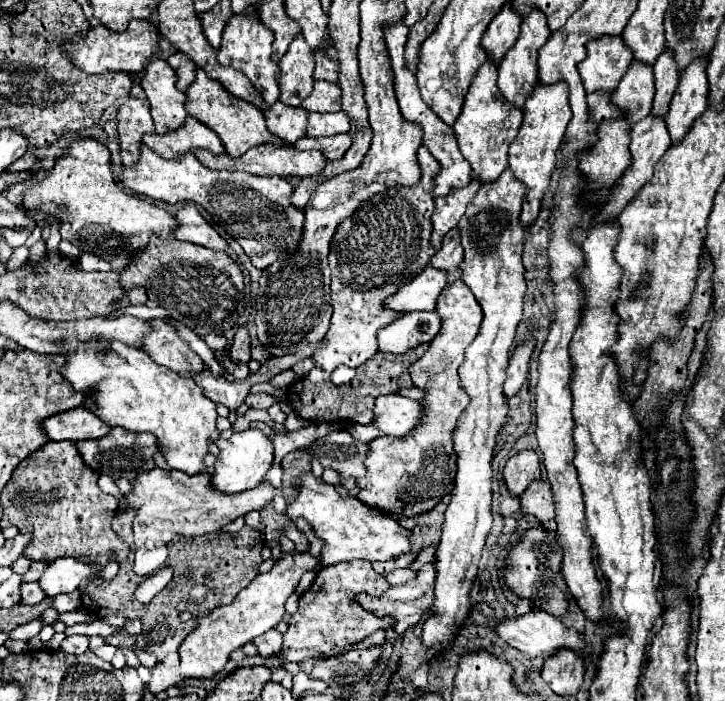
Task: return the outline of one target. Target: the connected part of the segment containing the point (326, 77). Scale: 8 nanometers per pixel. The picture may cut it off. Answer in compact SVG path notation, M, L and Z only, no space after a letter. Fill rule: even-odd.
M316 51L314 59L316 59L314 79L338 85L338 59L336 59L336 53L334 51Z

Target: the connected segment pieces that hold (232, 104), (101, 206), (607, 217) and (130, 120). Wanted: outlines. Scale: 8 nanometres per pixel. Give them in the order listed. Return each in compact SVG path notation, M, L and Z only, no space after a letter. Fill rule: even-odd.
M202 69L196 71L196 79L186 89L186 111L216 133L220 137L226 153L232 157L244 155L250 147L256 147L256 145L264 145L264 143L278 145L280 143L278 137L270 135L270 131L266 129L264 115L258 107L254 107L252 103L246 103L242 99L234 99L234 95L226 93L224 87L220 83L214 83L214 79L210 79Z
M90 137L72 139L64 155L56 159L52 171L24 191L22 205L58 217L62 221L62 239L74 243L80 251L102 257L114 271L122 271L148 243L152 233L166 239L176 229L174 217L166 209L126 193L112 181L110 151Z
M654 115L644 117L640 123L636 123L636 125L632 127L630 137L632 137L632 141L630 141L632 165L630 165L630 169L624 171L624 175L622 175L620 181L618 181L618 185L610 191L608 201L604 203L604 207L600 209L600 213L596 215L596 221L598 221L598 223L602 223L602 221L608 223L608 221L616 221L616 219L618 219L618 215L622 213L622 209L626 207L626 203L630 203L630 199L634 199L634 195L638 195L640 187L652 179L654 165L662 159L662 155L664 155L666 149L670 147L670 135L668 135L664 117L654 117Z
M130 97L118 107L118 139L120 139L120 155L126 167L132 167L140 155L142 135L154 133L152 115L148 109L148 101Z

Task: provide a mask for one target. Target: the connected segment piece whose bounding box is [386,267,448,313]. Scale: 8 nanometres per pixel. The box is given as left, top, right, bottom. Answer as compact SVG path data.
M426 267L414 281L402 287L402 291L398 291L396 295L390 295L390 299L386 299L386 307L402 313L434 311L436 297L442 293L446 285L448 285L446 271Z

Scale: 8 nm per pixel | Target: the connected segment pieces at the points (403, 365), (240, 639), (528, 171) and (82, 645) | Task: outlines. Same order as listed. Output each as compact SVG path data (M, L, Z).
M414 349L404 355L390 355L390 353L376 353L366 363L362 363L356 371L356 377L346 385L334 385L332 381L324 381L320 385L312 385L308 379L300 379L288 389L290 403L294 411L302 419L318 419L318 421L354 421L360 425L370 425L374 419L374 399L386 393L396 393L402 387L412 387L408 367L424 353L424 349Z
M310 549L298 553L284 553L268 573L258 575L248 587L244 587L230 605L216 607L210 615L198 619L196 629L180 645L180 675L184 679L210 679L214 677L228 661L228 655L238 647L246 645L258 635L264 635L268 629L276 627L284 617L284 603L294 593L300 583L300 577L306 571L316 567L318 559Z
M538 83L532 95L526 101L524 107L524 121L518 131L518 137L514 143L510 143L510 171L518 181L526 185L526 201L520 213L522 227L530 227L540 213L542 197L548 189L550 175L556 167L556 151L562 145L562 137L566 133L568 121L572 117L572 111L568 107L568 85L556 83L556 85L542 85Z
M72 635L62 641L62 651L66 651L66 653L80 655L86 649L88 649L88 637L84 637L84 635Z

